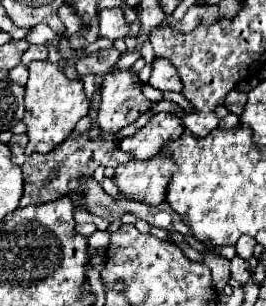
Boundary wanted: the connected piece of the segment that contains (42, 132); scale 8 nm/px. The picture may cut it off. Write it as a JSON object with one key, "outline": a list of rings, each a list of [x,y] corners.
{"outline":[[[49,60],[31,62],[29,82],[25,86],[25,116],[23,116],[23,122],[27,126],[27,136],[29,136],[25,154],[31,156],[35,152],[39,154],[51,152],[73,132],[75,124],[87,114],[87,110],[89,110],[89,100],[85,98],[81,80],[69,80]]]}

